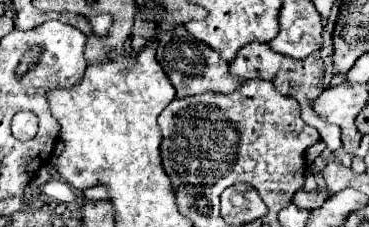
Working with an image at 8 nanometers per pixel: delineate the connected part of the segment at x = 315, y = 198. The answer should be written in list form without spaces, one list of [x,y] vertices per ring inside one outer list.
[[[297,190],[293,196],[293,202],[299,208],[319,208],[321,202],[325,202],[327,198],[331,198],[329,190],[315,190],[315,192],[307,192],[307,190]]]

